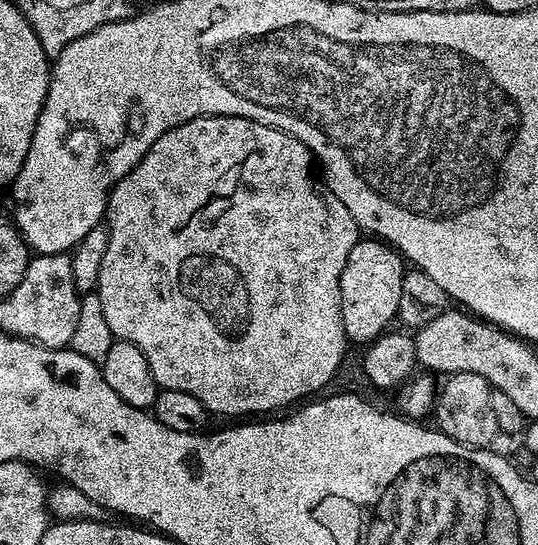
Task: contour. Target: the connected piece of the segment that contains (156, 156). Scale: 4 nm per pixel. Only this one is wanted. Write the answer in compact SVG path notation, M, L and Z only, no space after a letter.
M201 116L156 138L142 161L111 190L108 251L104 254L104 262L100 262L96 291L108 322L108 330L112 330L115 340L132 342L132 346L136 346L136 350L148 358L148 366L152 366L152 378L156 378L159 389L184 390L200 398L210 414L219 412L222 416L238 416L234 418L249 417L246 416L249 412L270 414L273 408L289 409L313 397L318 394L313 392L320 391L337 374L348 349L342 321L340 274L344 274L344 262L348 262L348 254L352 254L352 246L356 246L359 239L358 223L352 214L348 214L344 202L340 202L340 198L336 198L336 194L332 194L316 175L314 157L300 141L292 138L292 134L239 116Z

